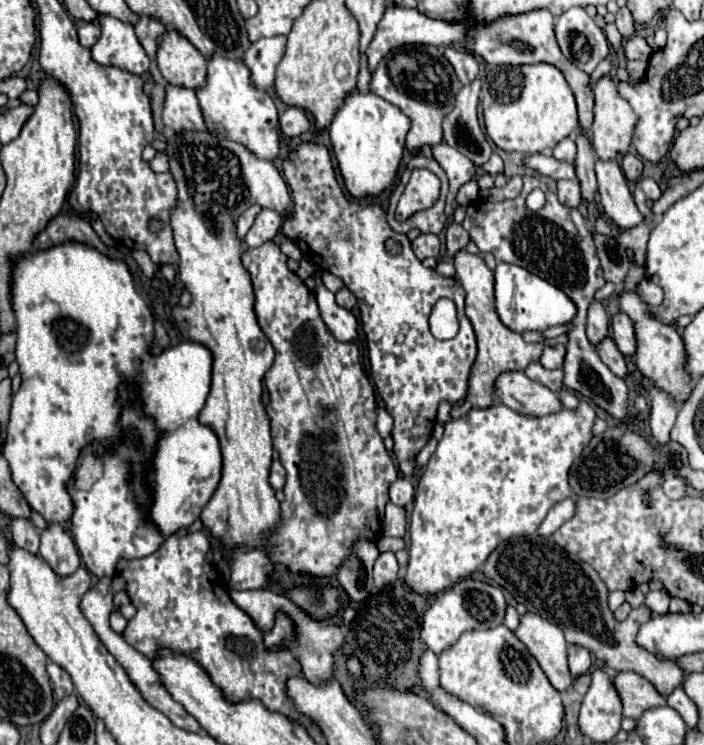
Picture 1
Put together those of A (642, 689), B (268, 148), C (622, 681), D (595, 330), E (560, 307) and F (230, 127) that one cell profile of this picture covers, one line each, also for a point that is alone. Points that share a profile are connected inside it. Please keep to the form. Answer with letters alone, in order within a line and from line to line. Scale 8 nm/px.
A C
B F
D
E

